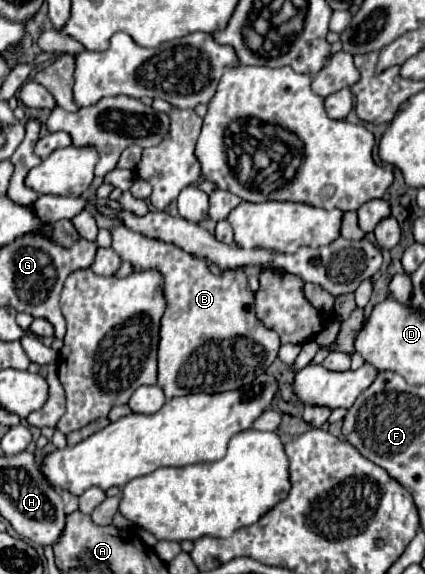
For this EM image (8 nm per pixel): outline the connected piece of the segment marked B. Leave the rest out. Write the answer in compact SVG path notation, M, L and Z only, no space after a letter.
M124 224L110 228L110 234L114 252L118 252L122 262L130 262L134 272L158 270L164 276L162 290L166 296L166 312L162 314L158 342L158 386L162 388L166 398L186 396L194 392L218 394L238 390L250 384L262 370L266 370L276 360L280 348L278 334L274 330L264 328L256 318L254 294L246 288L246 274L242 268L224 270L222 274L210 274L208 264L202 258L192 256L174 244L142 236L140 232L134 232Z

